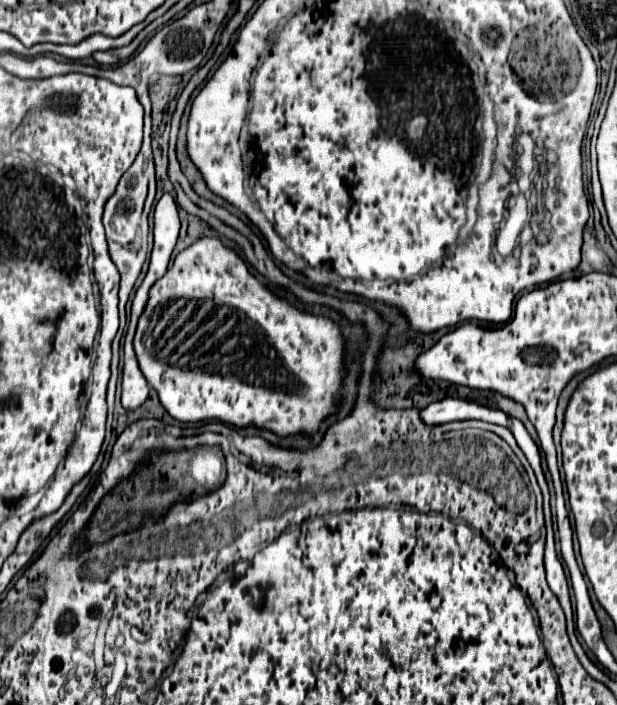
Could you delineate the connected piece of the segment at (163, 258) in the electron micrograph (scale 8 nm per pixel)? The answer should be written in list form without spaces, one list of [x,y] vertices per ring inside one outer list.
[[[165,193],[157,207],[155,207],[155,245],[153,245],[153,253],[151,253],[151,263],[149,263],[149,271],[143,279],[143,283],[139,285],[135,299],[133,299],[133,311],[131,311],[131,319],[139,319],[139,315],[143,313],[147,301],[149,301],[149,289],[151,285],[161,279],[167,271],[173,247],[177,243],[177,235],[179,235],[179,211],[177,211],[177,203],[173,199],[173,195]]]

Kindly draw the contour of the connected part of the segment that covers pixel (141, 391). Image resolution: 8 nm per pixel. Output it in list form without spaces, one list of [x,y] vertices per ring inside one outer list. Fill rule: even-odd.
[[[129,345],[125,349],[125,365],[123,365],[123,393],[121,393],[121,403],[125,409],[135,411],[139,409],[149,395],[149,383],[143,377],[137,357],[133,347]]]

